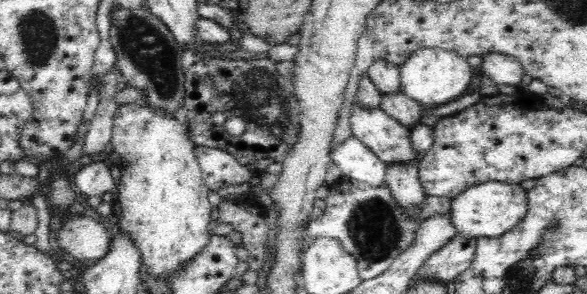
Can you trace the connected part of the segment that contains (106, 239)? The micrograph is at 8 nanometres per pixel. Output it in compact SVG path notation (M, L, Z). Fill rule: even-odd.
M73 216L62 220L58 247L74 259L98 262L110 252L111 232L90 216Z

